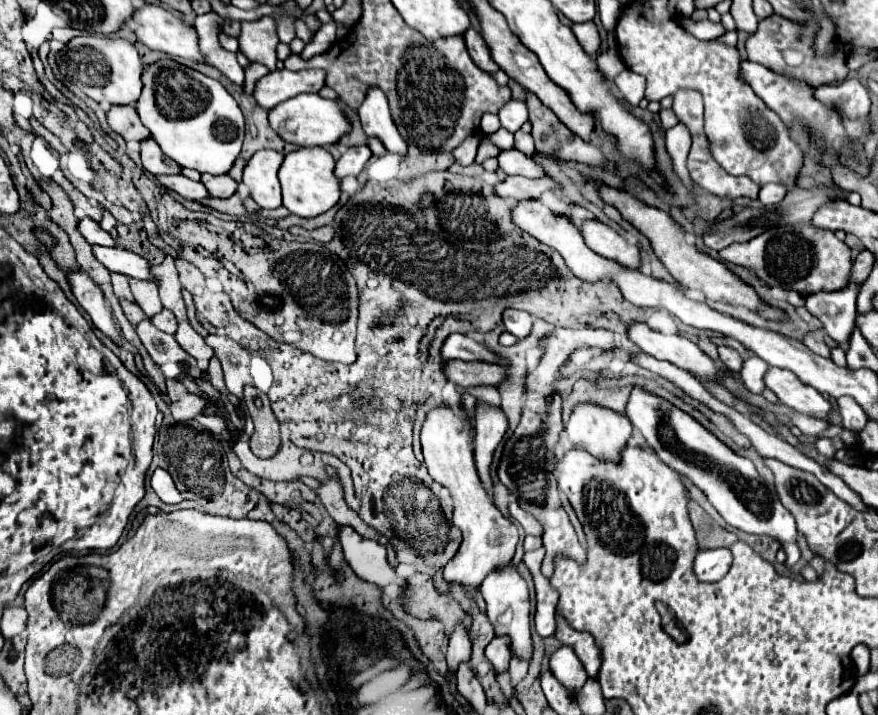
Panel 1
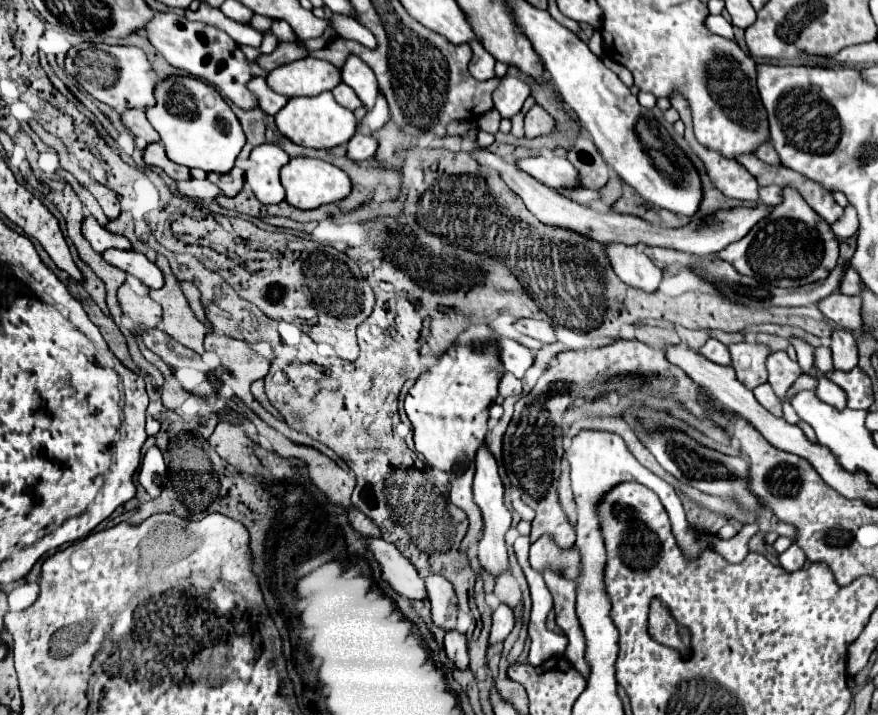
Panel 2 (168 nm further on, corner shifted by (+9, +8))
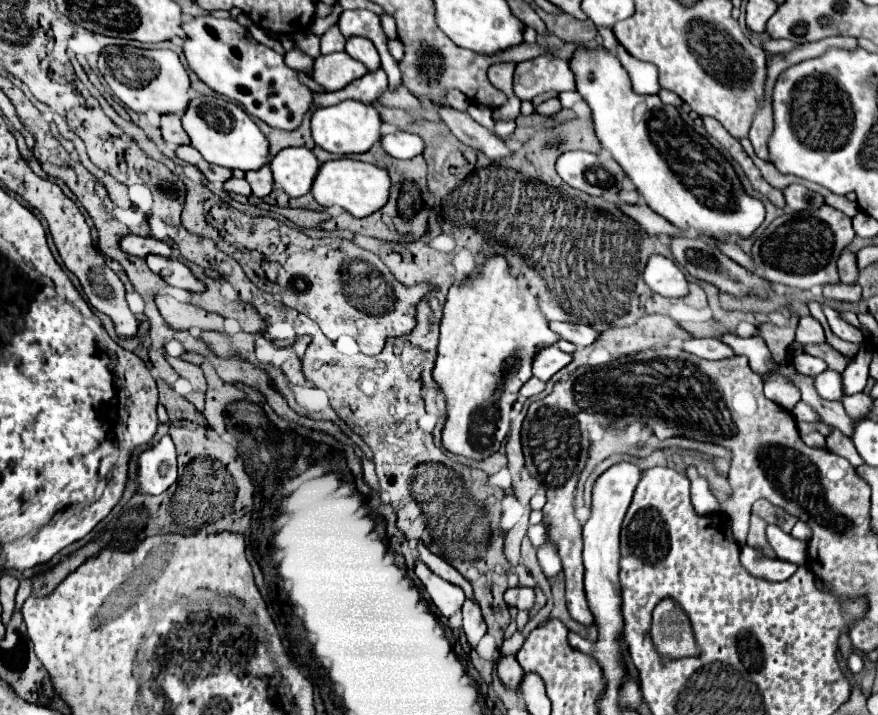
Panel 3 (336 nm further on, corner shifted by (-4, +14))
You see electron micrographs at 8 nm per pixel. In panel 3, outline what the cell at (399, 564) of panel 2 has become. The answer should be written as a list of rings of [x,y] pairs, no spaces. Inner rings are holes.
[[[420,560],[416,562],[416,576],[422,580],[424,588],[428,590],[432,602],[442,612],[442,616],[452,618],[462,608],[464,592],[458,586],[442,580],[434,572],[430,572],[430,568],[426,564],[422,564]]]

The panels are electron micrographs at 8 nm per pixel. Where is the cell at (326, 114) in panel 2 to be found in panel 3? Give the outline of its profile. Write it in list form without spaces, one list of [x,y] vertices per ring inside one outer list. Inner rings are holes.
[[[344,100],[340,104],[336,104],[336,106],[316,108],[314,114],[312,114],[314,142],[322,150],[338,154],[338,156],[368,152],[382,138],[380,126],[382,126],[382,120],[380,120],[378,110],[372,104],[364,104],[364,102],[358,102],[358,100]]]

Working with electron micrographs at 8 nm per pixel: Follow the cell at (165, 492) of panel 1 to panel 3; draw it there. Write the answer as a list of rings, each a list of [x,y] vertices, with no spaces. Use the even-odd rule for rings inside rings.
[[[162,436],[158,444],[150,446],[138,456],[134,480],[136,480],[136,494],[162,494],[176,482],[176,450],[170,436]]]

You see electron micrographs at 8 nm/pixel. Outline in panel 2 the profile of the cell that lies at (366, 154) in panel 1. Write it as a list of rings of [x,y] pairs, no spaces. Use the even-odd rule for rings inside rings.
[[[355,134],[349,142],[347,142],[347,158],[353,162],[361,162],[367,160],[375,154],[377,150],[377,140],[373,136],[363,136],[363,134]]]

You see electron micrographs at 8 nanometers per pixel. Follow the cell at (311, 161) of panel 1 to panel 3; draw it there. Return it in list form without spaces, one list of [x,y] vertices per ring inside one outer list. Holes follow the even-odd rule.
[[[352,158],[330,160],[320,166],[320,172],[312,184],[312,196],[324,208],[340,206],[342,210],[350,212],[354,218],[366,218],[386,206],[390,196],[390,176],[388,170],[360,160],[352,160]]]

